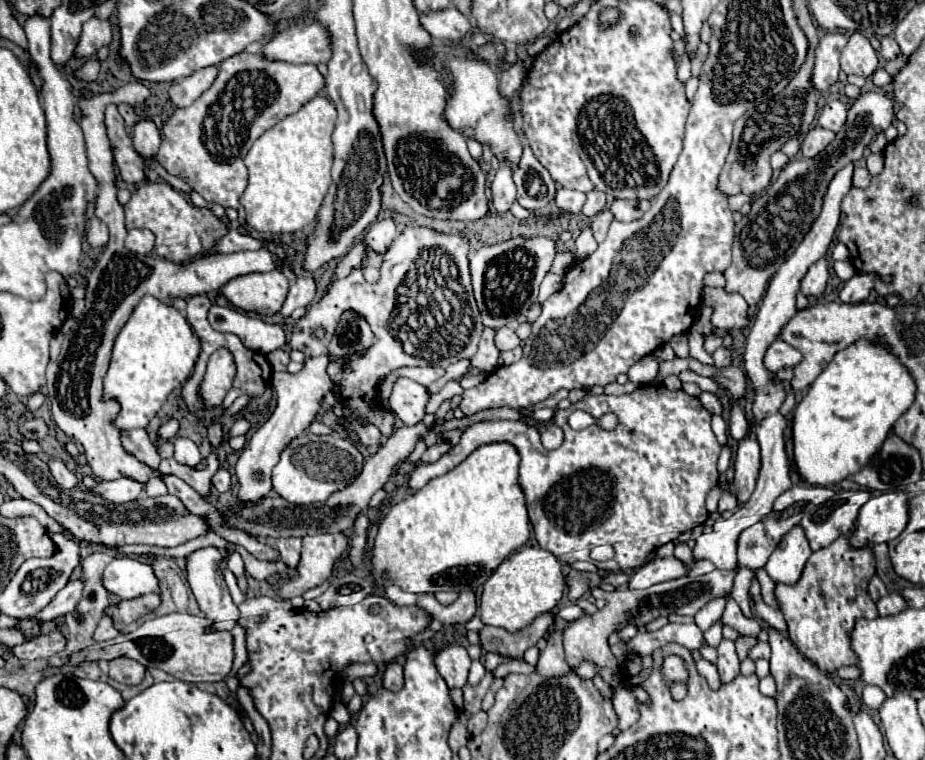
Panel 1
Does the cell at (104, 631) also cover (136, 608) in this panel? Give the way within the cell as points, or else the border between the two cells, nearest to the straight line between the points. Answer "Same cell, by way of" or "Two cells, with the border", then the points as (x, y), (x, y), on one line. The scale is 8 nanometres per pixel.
Two cells, with the border (103, 615), (106, 615), (108, 616), (108, 618), (112, 619), (112, 622), (114, 623), (114, 626), (116, 627), (116, 630), (118, 630), (119, 633)

